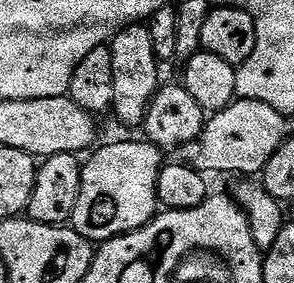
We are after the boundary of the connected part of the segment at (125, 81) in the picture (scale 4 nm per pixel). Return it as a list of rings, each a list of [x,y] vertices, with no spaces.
[[[146,24],[127,25],[114,37],[110,38],[112,83],[109,88],[111,101],[115,104],[115,113],[123,121],[135,127],[142,126],[147,118],[147,108],[155,98],[156,89],[160,88],[159,68],[161,62],[156,56],[155,35]]]

